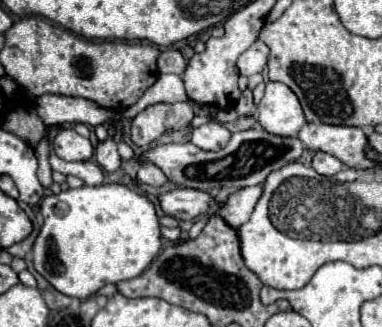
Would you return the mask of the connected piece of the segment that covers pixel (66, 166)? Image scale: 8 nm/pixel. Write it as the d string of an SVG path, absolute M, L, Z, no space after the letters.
M51 153L49 157L53 171L59 171L63 175L75 175L79 179L83 179L87 185L99 185L103 181L103 171L99 165L91 163L91 161L63 161L61 157L57 157L55 153Z

